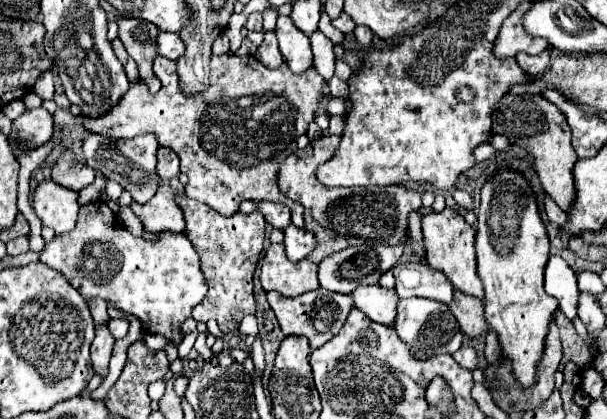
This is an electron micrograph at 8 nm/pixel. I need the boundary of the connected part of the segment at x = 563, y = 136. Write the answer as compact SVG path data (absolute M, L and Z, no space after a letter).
M504 95L492 109L492 133L508 135L514 145L530 151L530 155L534 157L534 171L542 183L542 189L558 203L562 211L568 211L574 201L572 167L578 157L572 149L570 129L560 109L554 103L546 101L542 95Z

